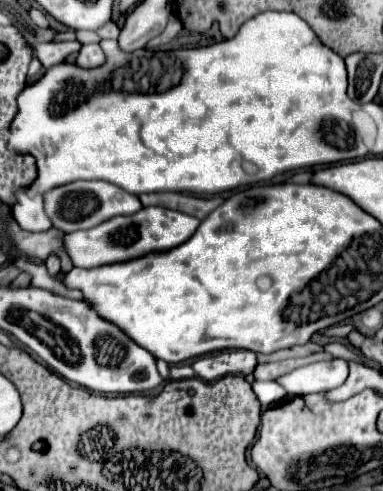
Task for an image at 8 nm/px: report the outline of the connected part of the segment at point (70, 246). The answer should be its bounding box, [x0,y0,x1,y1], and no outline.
[64,207,200,269]

